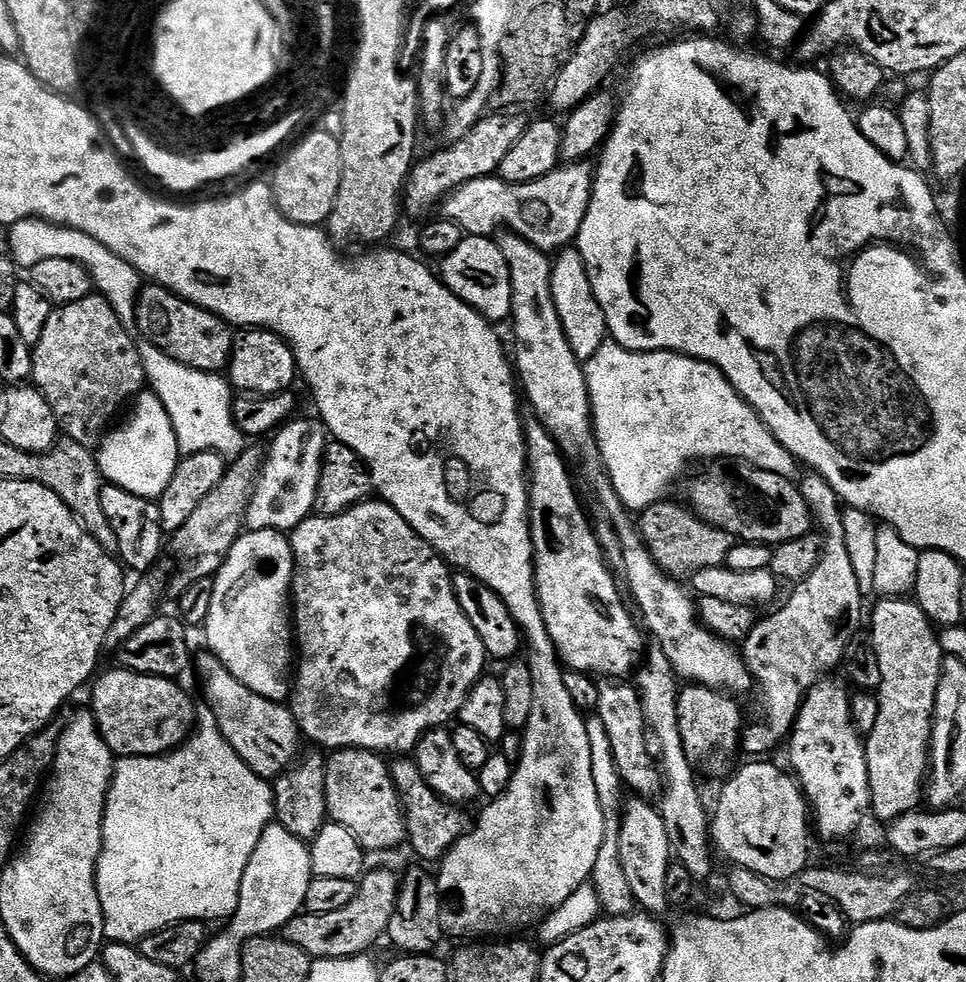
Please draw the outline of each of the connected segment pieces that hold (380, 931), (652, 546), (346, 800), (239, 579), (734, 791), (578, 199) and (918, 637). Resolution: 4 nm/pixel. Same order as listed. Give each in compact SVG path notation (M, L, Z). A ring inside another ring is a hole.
M376 868L359 881L354 902L343 910L333 910L331 914L314 914L305 911L290 918L282 929L282 938L298 950L306 950L313 961L341 960L351 956L371 953L372 947L385 939L390 922L396 916L396 903L400 897L399 875L395 876L388 868Z
M665 498L639 513L640 537L644 539L648 553L673 578L688 578L698 570L725 567L734 543L733 536L722 528L716 528L709 520L703 520L691 507L681 504Z
M337 748L327 757L326 770L326 806L331 823L346 826L354 838L364 847L365 853L388 852L401 843L405 843L408 827L404 821L404 805L392 781L392 770L381 753L362 750L361 748Z
M245 531L236 539L226 562L214 577L214 599L210 601L210 614L202 625L208 639L207 651L213 652L234 678L254 690L254 694L281 702L289 699L294 683L294 612L290 605L293 603L292 575L295 572L292 541L285 533Z
M748 762L744 769L729 782L724 788L724 793L720 796L720 801L716 804L716 812L714 808L714 815L711 817L710 823L712 826L712 842L717 849L724 851L724 856L728 860L733 860L731 863L738 868L745 868L746 870L754 870L759 876L765 876L767 880L779 880L781 882L788 879L790 876L796 876L803 872L805 868L809 867L810 860L808 860L808 832L810 836L810 828L804 825L804 816L809 815L810 805L798 783L795 775L783 772L776 764L764 764L768 762Z
M564 162L557 166L553 172L548 172L545 176L539 176L536 180L527 180L521 184L501 180L499 175L474 178L474 182L466 182L462 186L458 186L458 190L454 190L444 199L442 216L443 219L454 222L469 236L492 238L501 230L507 230L526 238L526 242L530 242L538 250L556 254L575 245L576 238L580 234L580 227L592 201L595 181L596 173L593 165L588 162Z
M884 598L872 612L870 643L876 654L876 664L882 666L882 682L878 689L880 709L878 722L866 738L864 753L868 763L873 817L890 822L895 816L917 811L926 792L926 777L930 772L930 745L932 743L932 715L940 681L940 638L928 615L912 598Z

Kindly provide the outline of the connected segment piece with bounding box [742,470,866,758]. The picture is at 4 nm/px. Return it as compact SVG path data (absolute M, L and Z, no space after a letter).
M811 470L805 473L799 477L798 487L812 512L815 527L821 528L824 549L818 566L791 589L792 597L765 620L757 619L754 630L742 641L744 664L758 692L760 688L764 695L764 724L749 723L742 733L743 751L748 751L752 758L767 757L767 752L789 739L808 691L825 679L831 668L841 667L849 646L857 639L856 627L866 600L850 563L850 550L846 550L842 501L826 478Z

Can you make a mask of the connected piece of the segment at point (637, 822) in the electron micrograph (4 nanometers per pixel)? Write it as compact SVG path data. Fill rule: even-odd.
M632 798L623 805L620 817L620 857L624 866L626 880L630 882L633 901L640 904L645 913L658 914L660 896L668 894L668 865L670 845L666 826L659 811L652 808L647 799Z

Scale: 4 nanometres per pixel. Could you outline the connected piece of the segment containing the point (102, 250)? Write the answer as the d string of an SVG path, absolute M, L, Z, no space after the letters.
M39 218L19 220L11 225L9 232L12 232L8 236L8 244L12 247L10 255L15 260L17 269L30 270L38 266L38 262L46 262L46 258L70 258L88 268L95 291L108 299L120 321L126 326L135 325L136 303L140 297L142 277L136 267L126 262L126 258L102 246L102 242L90 238L90 234L65 228L62 224L49 224Z

